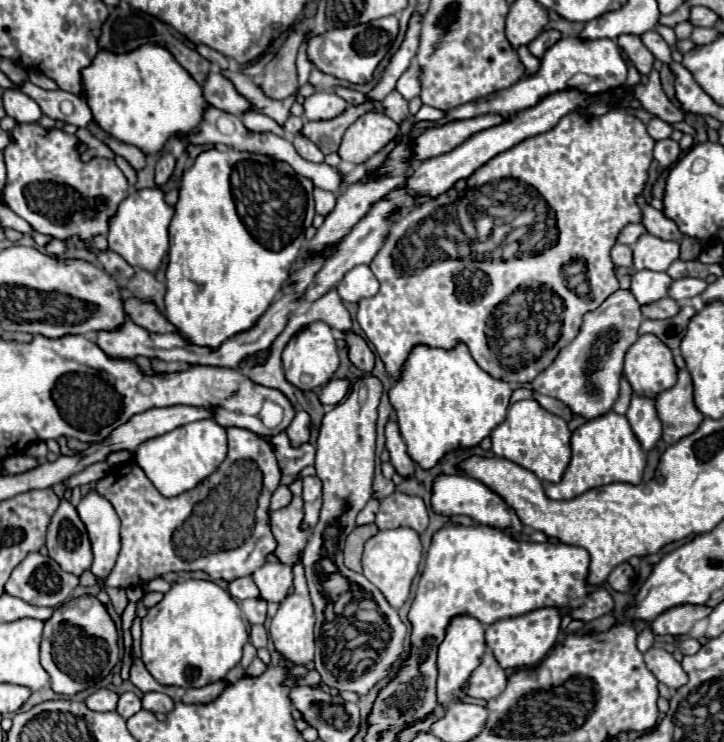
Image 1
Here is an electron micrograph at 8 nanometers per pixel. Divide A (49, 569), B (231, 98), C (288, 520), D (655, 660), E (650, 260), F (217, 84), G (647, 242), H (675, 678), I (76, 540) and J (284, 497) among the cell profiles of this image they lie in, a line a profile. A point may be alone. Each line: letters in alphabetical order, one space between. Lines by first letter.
A
B F
C
D H
E G
I
J

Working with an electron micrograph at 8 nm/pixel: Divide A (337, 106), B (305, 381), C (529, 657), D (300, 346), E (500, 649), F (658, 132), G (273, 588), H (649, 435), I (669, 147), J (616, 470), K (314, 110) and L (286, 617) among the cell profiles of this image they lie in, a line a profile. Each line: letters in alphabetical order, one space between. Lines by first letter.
A K
B D
C E
F
G
H
I
J
L

